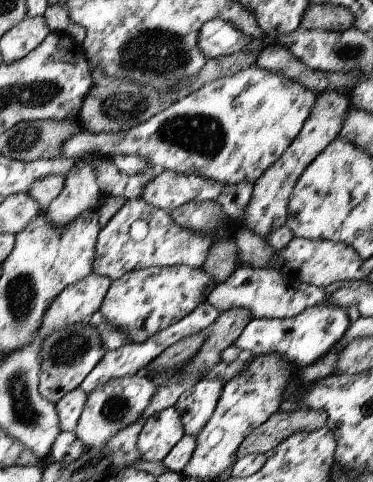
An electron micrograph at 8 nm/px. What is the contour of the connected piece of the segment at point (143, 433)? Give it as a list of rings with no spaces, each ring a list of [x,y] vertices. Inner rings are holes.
[[[174,407],[153,414],[139,432],[137,445],[142,460],[162,460],[184,435],[180,414]]]

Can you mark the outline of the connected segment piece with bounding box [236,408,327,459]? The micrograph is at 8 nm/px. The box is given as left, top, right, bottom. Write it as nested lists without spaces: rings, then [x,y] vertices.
[[[308,408],[290,412],[278,410],[240,443],[236,456],[241,459],[252,453],[267,453],[295,432],[308,432],[326,426],[327,412],[325,410]]]

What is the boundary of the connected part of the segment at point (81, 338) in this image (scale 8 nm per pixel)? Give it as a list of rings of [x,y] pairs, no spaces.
[[[82,321],[57,330],[41,345],[41,369],[39,372],[39,391],[48,402],[56,404],[67,392],[81,385],[90,371],[100,362],[103,354],[97,330]]]

